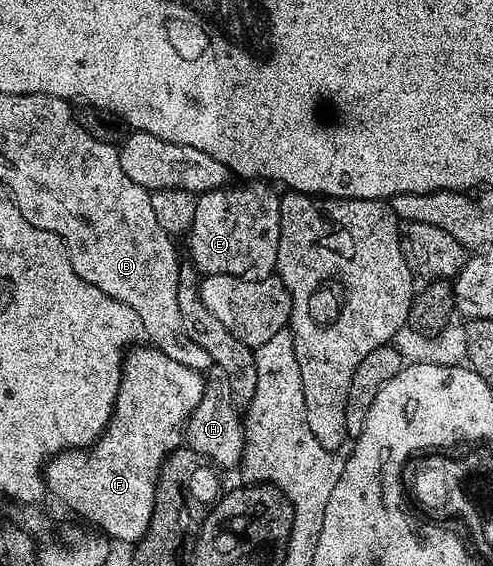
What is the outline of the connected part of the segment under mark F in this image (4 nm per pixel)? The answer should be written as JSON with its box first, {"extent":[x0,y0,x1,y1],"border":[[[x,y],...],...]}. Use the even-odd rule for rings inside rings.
{"extent":[43,344,206,544],"border":[[[152,344],[141,345],[134,345],[125,355],[121,368],[121,387],[105,431],[88,449],[62,450],[53,455],[43,471],[48,493],[54,494],[67,509],[74,510],[79,517],[86,518],[90,527],[96,528],[114,543],[136,544],[149,531],[161,466],[165,463],[166,456],[182,445],[185,423],[205,394],[206,379],[202,371],[192,370],[171,360],[170,356]]]}

